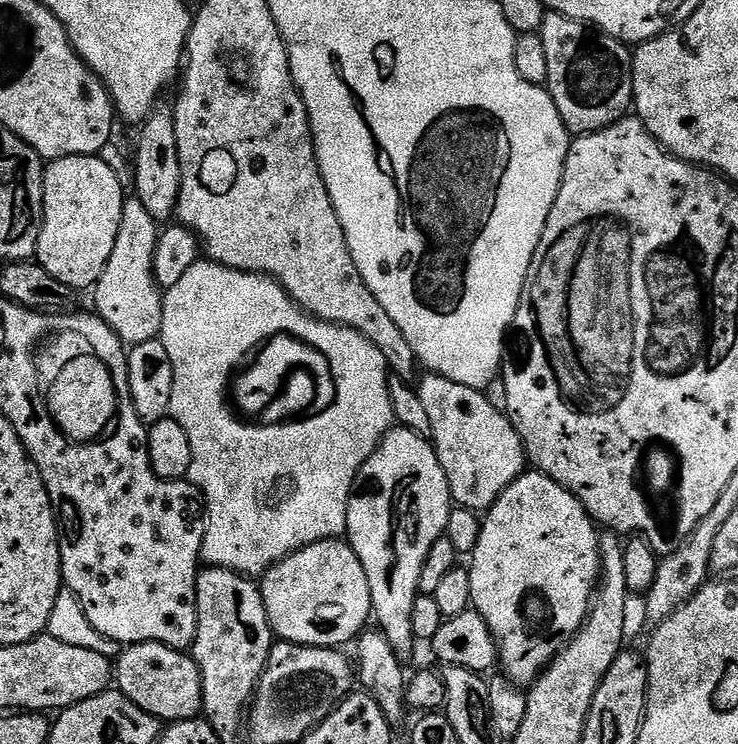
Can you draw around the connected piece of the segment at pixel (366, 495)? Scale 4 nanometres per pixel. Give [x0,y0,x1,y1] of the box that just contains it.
[346,426,453,650]

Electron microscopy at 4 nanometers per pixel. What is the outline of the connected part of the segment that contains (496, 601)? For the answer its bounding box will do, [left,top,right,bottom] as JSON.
[468,470,600,686]

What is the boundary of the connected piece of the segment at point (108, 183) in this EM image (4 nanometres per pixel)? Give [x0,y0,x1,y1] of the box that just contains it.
[35,156,126,290]

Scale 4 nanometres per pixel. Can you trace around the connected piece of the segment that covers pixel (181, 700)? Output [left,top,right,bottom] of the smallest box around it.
[114,642,203,722]

